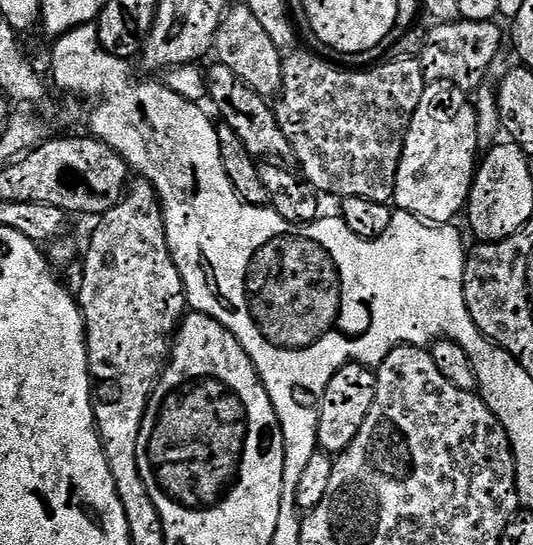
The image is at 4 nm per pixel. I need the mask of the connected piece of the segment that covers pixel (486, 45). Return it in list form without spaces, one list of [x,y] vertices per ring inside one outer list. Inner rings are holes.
[[[460,18],[455,22],[442,22],[433,25],[433,30],[424,38],[424,47],[418,51],[420,67],[424,69],[425,83],[446,80],[456,86],[461,86],[465,92],[473,92],[484,82],[484,77],[488,74],[488,69],[492,66],[492,61],[500,54],[500,45],[506,42],[506,34],[500,31],[499,21],[479,22],[478,20],[466,20]]]

